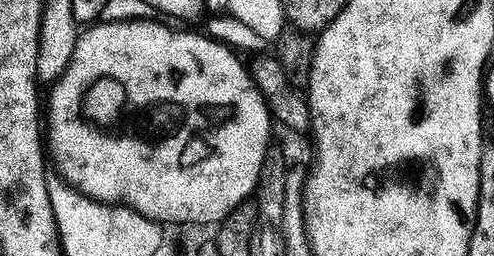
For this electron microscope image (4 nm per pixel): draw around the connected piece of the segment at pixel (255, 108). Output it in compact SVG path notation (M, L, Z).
M109 19L101 20L99 23L93 23L83 30L77 36L76 46L74 47L74 55L70 59L70 63L66 67L66 71L56 82L51 86L52 94L49 95L48 101L46 97L46 153L56 164L55 172L63 177L73 189L77 189L80 193L85 193L87 197L92 197L96 201L103 201L110 205L127 205L129 209L138 211L144 217L149 217L150 220L157 223L170 224L217 224L226 215L230 215L230 211L234 211L234 207L238 207L243 201L249 200L255 194L256 184L258 183L258 175L264 166L264 160L270 156L268 149L268 140L272 137L272 128L274 122L272 114L268 111L268 101L264 94L260 93L252 81L252 74L249 66L239 61L230 50L224 45L219 45L212 37L203 37L200 33L179 33L176 29L171 29L163 20L160 21L108 21Z

